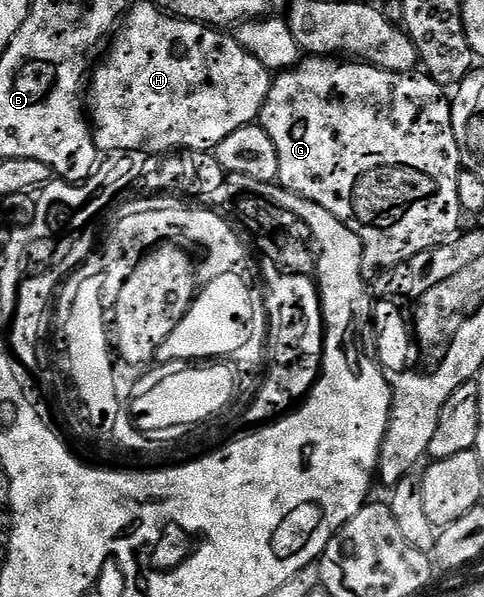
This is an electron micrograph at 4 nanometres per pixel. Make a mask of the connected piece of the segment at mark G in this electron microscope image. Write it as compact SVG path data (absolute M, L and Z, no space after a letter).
M309 55L307 58L301 59L296 67L279 73L273 79L270 94L266 94L266 102L262 106L258 122L264 127L266 134L270 134L270 142L274 142L274 150L278 150L276 180L280 187L322 206L322 210L330 210L330 214L334 214L334 218L338 218L346 227L354 230L354 234L358 234L364 247L364 257L360 269L364 271L365 276L383 277L384 272L390 271L391 268L396 268L399 264L407 265L412 257L438 248L441 244L449 243L461 231L462 209L458 198L458 178L462 171L462 165L458 142L454 138L452 129L452 102L449 93L439 84L434 83L428 75L421 74L416 70L387 72L378 66L357 62L352 58L339 60L331 56Z

